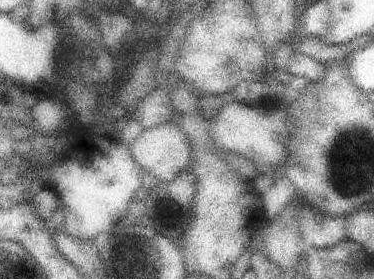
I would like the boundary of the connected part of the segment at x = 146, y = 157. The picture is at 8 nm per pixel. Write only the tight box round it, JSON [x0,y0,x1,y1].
[129,123,193,181]

